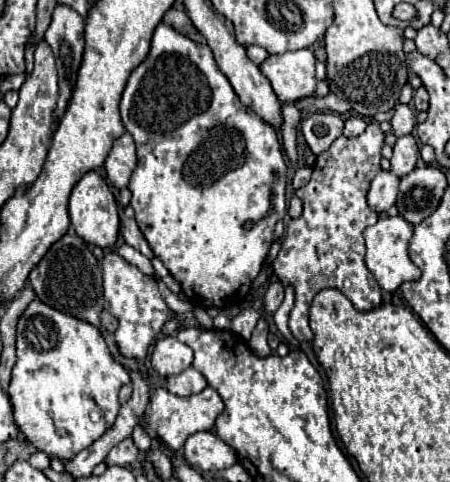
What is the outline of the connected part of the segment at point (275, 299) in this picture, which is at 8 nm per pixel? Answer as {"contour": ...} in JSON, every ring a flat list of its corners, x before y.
{"contour":[[273,281,265,293,265,311,277,311,283,301,283,293,285,287,281,285,281,281]]}

